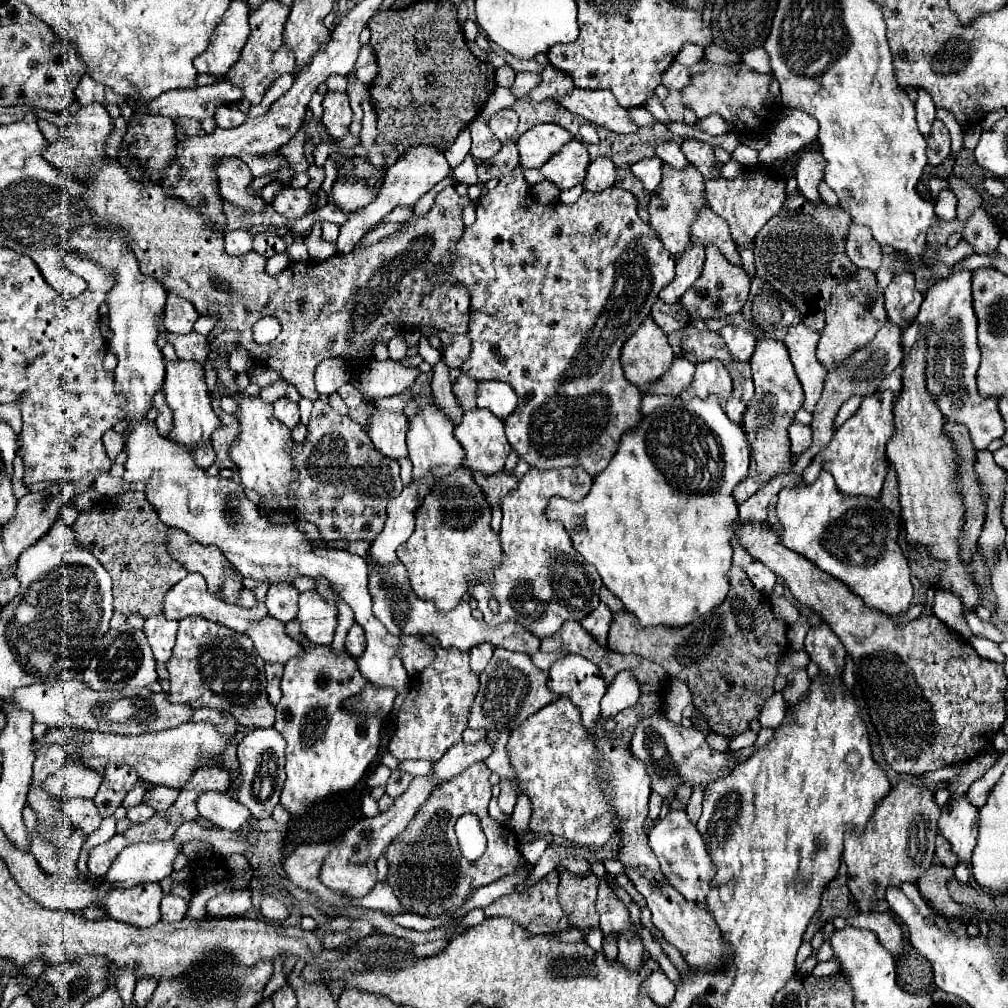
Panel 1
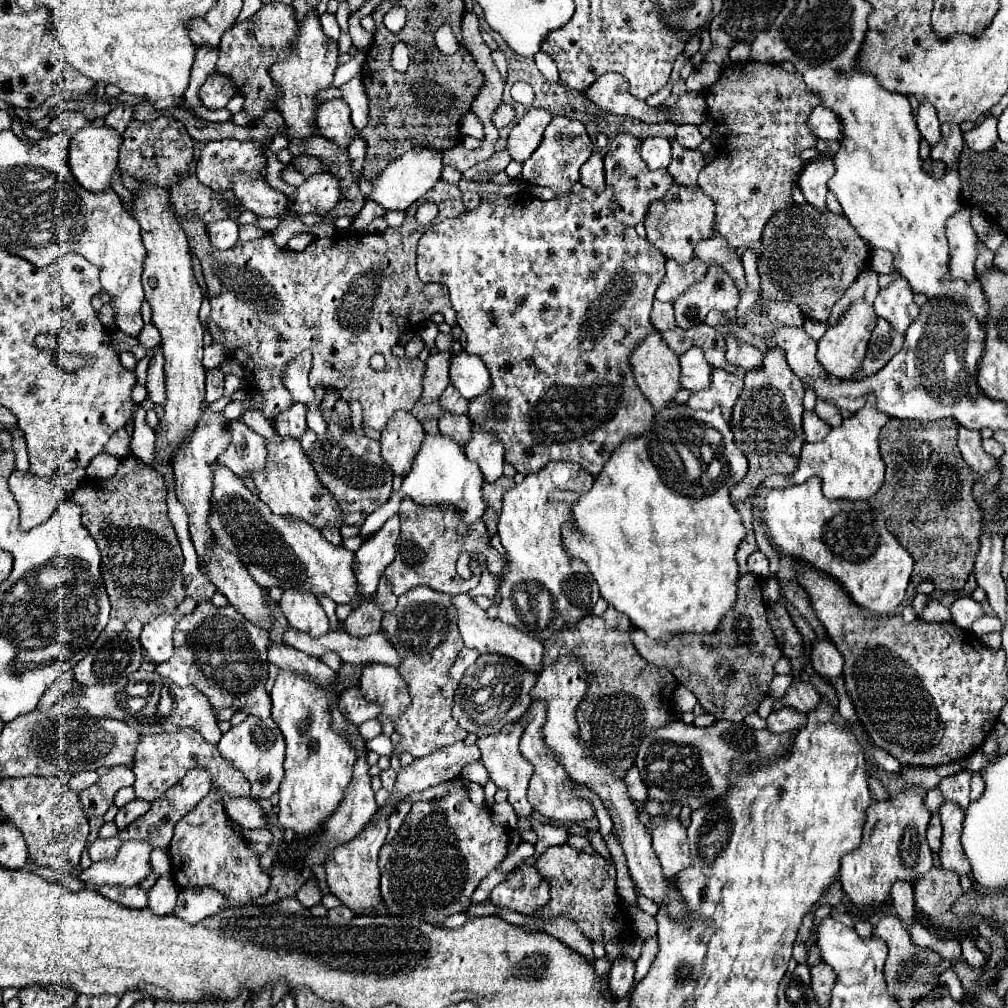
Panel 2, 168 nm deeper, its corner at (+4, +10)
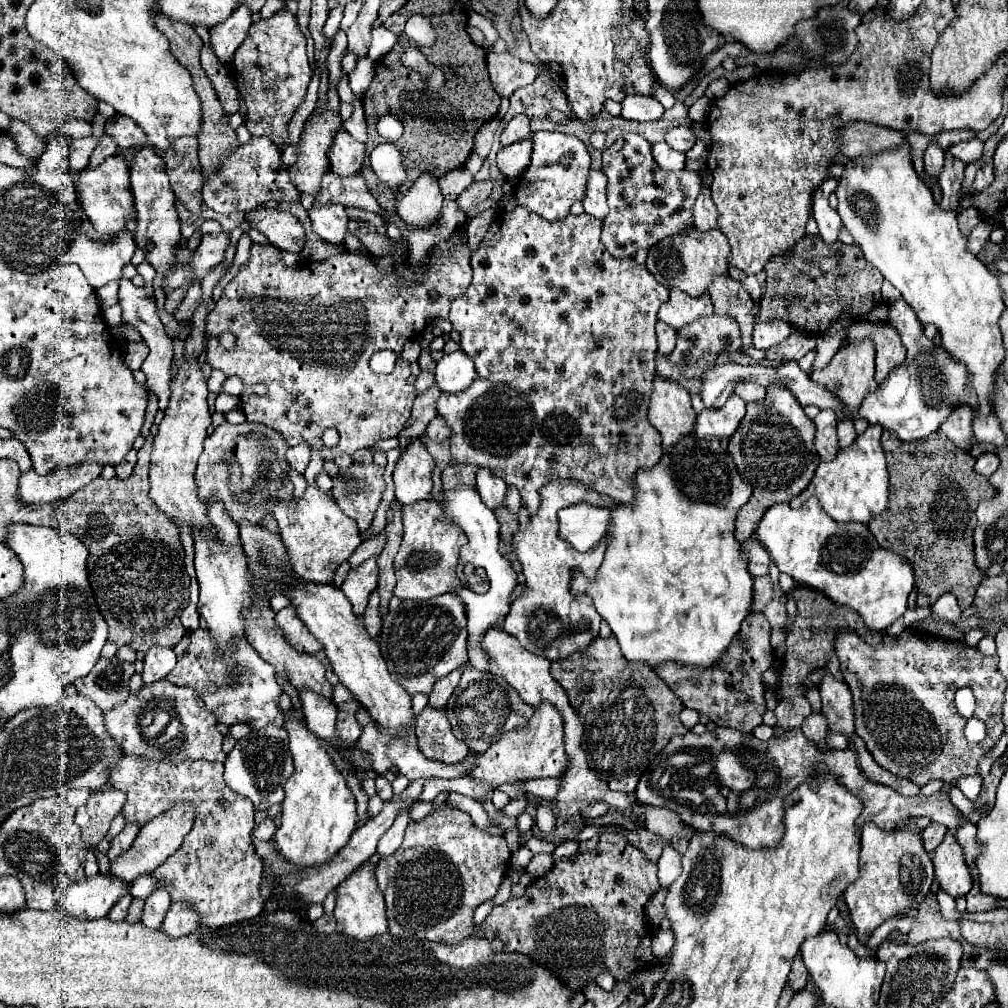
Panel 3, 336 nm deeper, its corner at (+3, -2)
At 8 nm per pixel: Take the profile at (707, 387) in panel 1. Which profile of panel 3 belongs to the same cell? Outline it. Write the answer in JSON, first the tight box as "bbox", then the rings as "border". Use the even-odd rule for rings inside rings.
{"bbox":[695,395,745,439],"border":[[[731,395],[721,409],[703,411],[697,415],[695,435],[699,439],[729,439],[743,417],[745,417],[743,399]]]}

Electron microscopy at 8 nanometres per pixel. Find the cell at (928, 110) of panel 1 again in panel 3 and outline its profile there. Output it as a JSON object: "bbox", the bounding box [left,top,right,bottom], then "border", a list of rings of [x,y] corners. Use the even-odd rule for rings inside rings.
{"bbox":[925,145,945,177],"border":[[[929,145],[925,151],[925,171],[931,177],[939,177],[945,163],[945,151],[939,145]]]}

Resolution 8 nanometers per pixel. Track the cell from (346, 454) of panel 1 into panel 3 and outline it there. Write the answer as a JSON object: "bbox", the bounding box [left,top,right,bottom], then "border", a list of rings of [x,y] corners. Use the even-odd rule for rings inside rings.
{"bbox":[333,465,385,531],"border":[[[353,465],[347,475],[333,479],[333,497],[341,511],[351,517],[361,531],[365,531],[381,503],[385,491],[383,467],[371,465]]]}

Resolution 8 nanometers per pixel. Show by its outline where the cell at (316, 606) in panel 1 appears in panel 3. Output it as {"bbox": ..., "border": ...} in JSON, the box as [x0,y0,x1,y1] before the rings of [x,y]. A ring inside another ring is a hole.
{"bbox":[275,605,323,655],"border":[[[289,605],[285,609],[281,609],[275,617],[277,627],[281,629],[283,637],[301,653],[309,653],[315,655],[323,649],[323,645],[309,633],[309,629],[303,625],[303,621],[297,617],[295,609]]]}

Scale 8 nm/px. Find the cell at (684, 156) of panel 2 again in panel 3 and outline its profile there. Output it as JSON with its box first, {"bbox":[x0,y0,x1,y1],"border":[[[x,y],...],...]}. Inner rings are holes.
{"bbox":[693,191,719,231],"border":[[[701,191],[701,195],[697,197],[697,201],[693,205],[693,215],[695,215],[695,227],[699,231],[719,229],[719,225],[717,225],[719,213],[717,213],[717,207],[715,207],[709,191]]]}

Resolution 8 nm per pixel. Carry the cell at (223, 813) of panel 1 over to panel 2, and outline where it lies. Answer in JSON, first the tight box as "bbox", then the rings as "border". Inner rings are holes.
{"bbox":[224,797,266,829],"border":[[[224,797],[224,811],[226,815],[238,823],[244,829],[264,829],[266,827],[266,819],[262,815],[260,805],[256,803],[256,799],[248,797],[248,799],[236,799],[236,797]]]}

